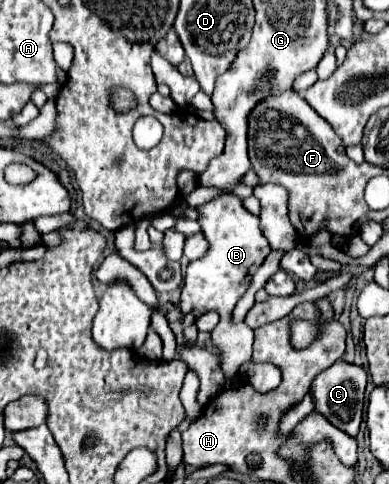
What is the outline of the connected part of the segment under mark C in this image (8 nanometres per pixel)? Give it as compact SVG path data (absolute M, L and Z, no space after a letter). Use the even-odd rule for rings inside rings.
M335 361L329 369L321 371L309 389L309 395L313 397L315 411L319 411L331 425L337 429L345 431L347 435L355 437L359 433L361 425L361 415L363 415L363 393L365 393L365 383L367 383L367 373L363 367L345 363L345 361Z

